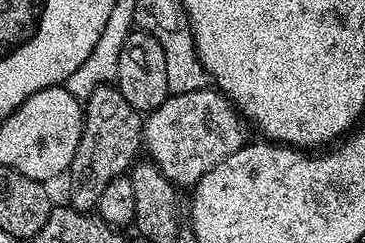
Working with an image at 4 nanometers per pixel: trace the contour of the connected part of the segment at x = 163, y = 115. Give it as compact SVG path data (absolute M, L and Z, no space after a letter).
M217 88L176 93L145 118L142 126L144 153L176 187L192 187L201 177L208 175L216 163L224 163L228 155L247 144L245 128L242 114Z

